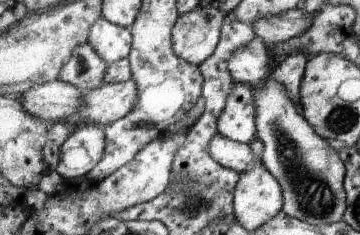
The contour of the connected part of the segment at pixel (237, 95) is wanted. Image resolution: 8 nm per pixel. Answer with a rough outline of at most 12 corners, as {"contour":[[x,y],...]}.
{"contour":[[236,82],[219,132],[251,144],[258,135],[254,88]]}

